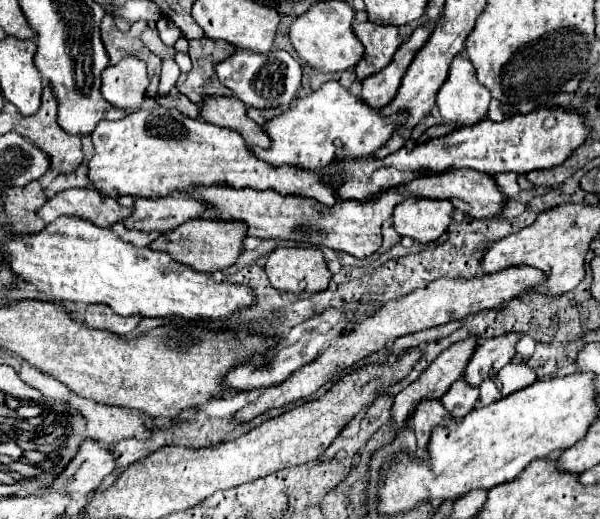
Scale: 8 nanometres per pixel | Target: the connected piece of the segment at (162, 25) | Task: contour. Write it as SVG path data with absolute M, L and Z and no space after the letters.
M161 18L157 22L157 34L165 46L173 47L175 40L181 36L181 30L169 18Z

